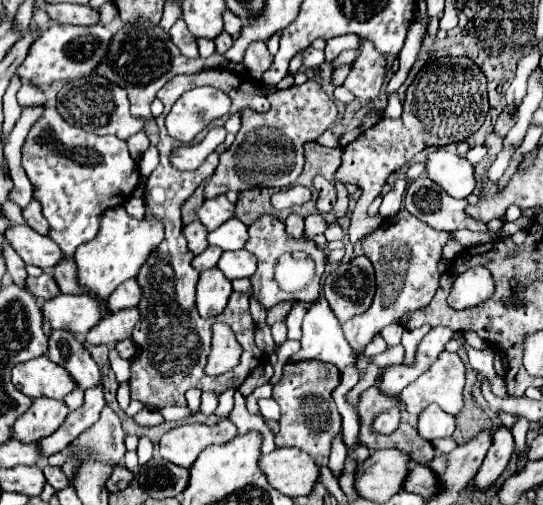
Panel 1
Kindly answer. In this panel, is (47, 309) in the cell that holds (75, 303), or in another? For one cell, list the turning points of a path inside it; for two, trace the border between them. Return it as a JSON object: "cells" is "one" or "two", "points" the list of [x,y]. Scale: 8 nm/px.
{"cells":"one","points":[[61,309]]}

